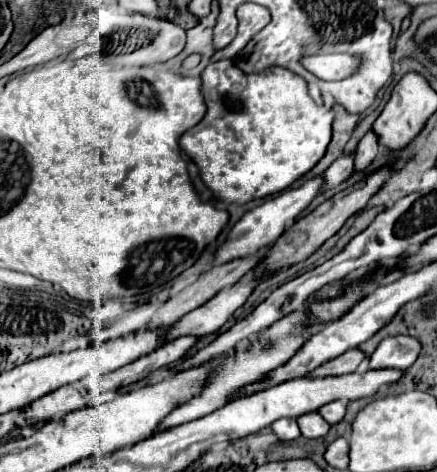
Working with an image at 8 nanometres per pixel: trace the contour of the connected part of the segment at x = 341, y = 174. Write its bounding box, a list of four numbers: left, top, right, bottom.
[325,153,355,189]

